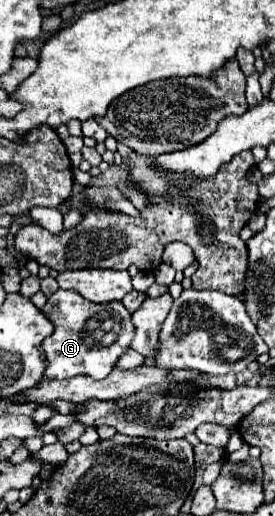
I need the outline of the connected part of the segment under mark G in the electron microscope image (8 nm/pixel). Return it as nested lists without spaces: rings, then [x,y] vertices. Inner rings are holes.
[[[61,288],[49,296],[43,314],[55,324],[55,332],[43,342],[43,350],[49,362],[45,376],[55,380],[73,378],[77,374],[85,374],[97,380],[105,378],[117,364],[119,356],[129,348],[135,332],[131,314],[121,302],[93,304],[83,296]]]

